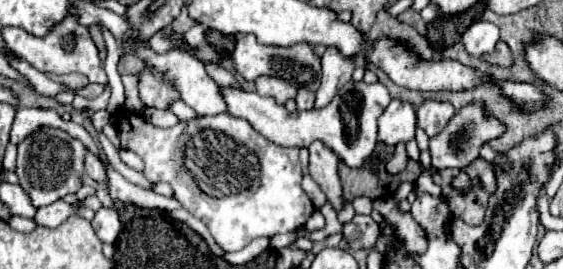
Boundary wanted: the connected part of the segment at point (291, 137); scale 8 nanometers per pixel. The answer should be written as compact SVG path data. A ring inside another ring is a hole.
M347 82L329 106L321 110L295 110L287 114L287 110L275 104L267 96L259 96L257 92L249 92L237 86L223 86L223 100L227 104L227 112L231 116L247 120L257 132L281 146L309 146L315 140L325 142L349 168L361 168L365 158L375 150L377 144L377 120L391 102L389 90L381 84L365 84L365 82Z

